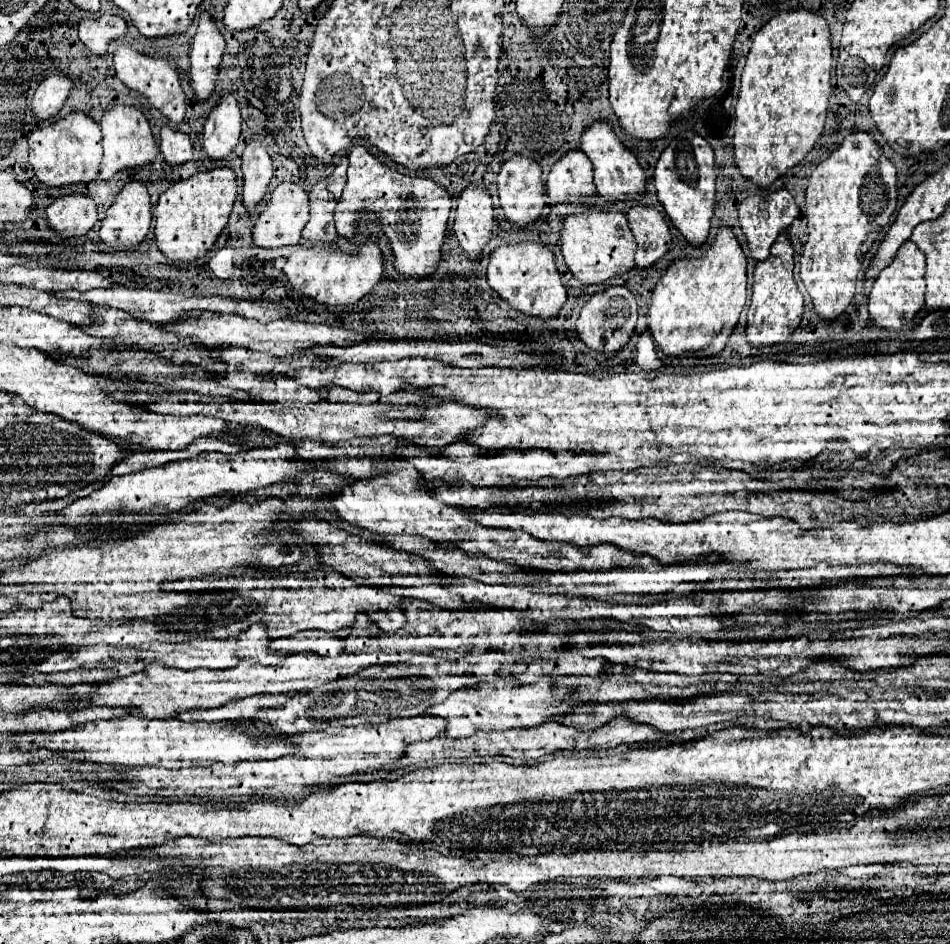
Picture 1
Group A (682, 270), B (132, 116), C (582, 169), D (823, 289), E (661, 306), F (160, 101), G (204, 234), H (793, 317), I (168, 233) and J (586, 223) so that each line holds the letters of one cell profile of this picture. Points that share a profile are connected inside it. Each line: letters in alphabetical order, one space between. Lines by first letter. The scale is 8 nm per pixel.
A E
B
C
D
F
G I
H
J

